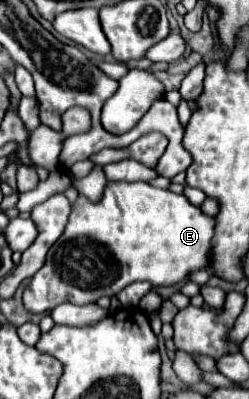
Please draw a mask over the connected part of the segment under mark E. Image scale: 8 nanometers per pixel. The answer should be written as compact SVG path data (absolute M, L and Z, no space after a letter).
M144 181L108 183L100 201L92 203L82 195L76 199L64 233L50 247L44 267L24 289L24 305L32 313L48 313L60 303L84 305L94 303L100 297L114 297L134 281L148 281L154 287L184 283L188 281L190 271L208 267L212 233L214 219L206 217L200 207L194 207L184 195L176 195L168 189L156 189Z

